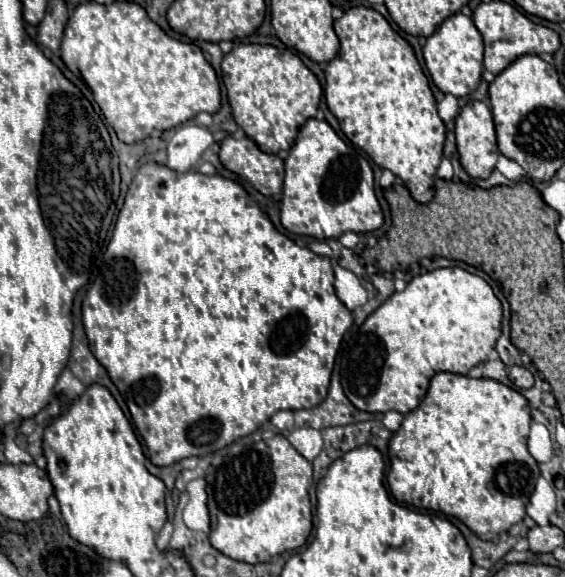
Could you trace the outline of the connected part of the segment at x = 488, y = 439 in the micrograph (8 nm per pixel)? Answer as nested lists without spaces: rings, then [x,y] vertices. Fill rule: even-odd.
[[[438,372],[430,380],[430,388],[420,406],[408,412],[388,442],[390,474],[388,486],[400,504],[444,512],[462,520],[478,538],[496,540],[510,526],[522,522],[528,496],[540,476],[538,462],[526,450],[526,436],[530,430],[528,400],[488,378],[470,378],[452,372]]]

